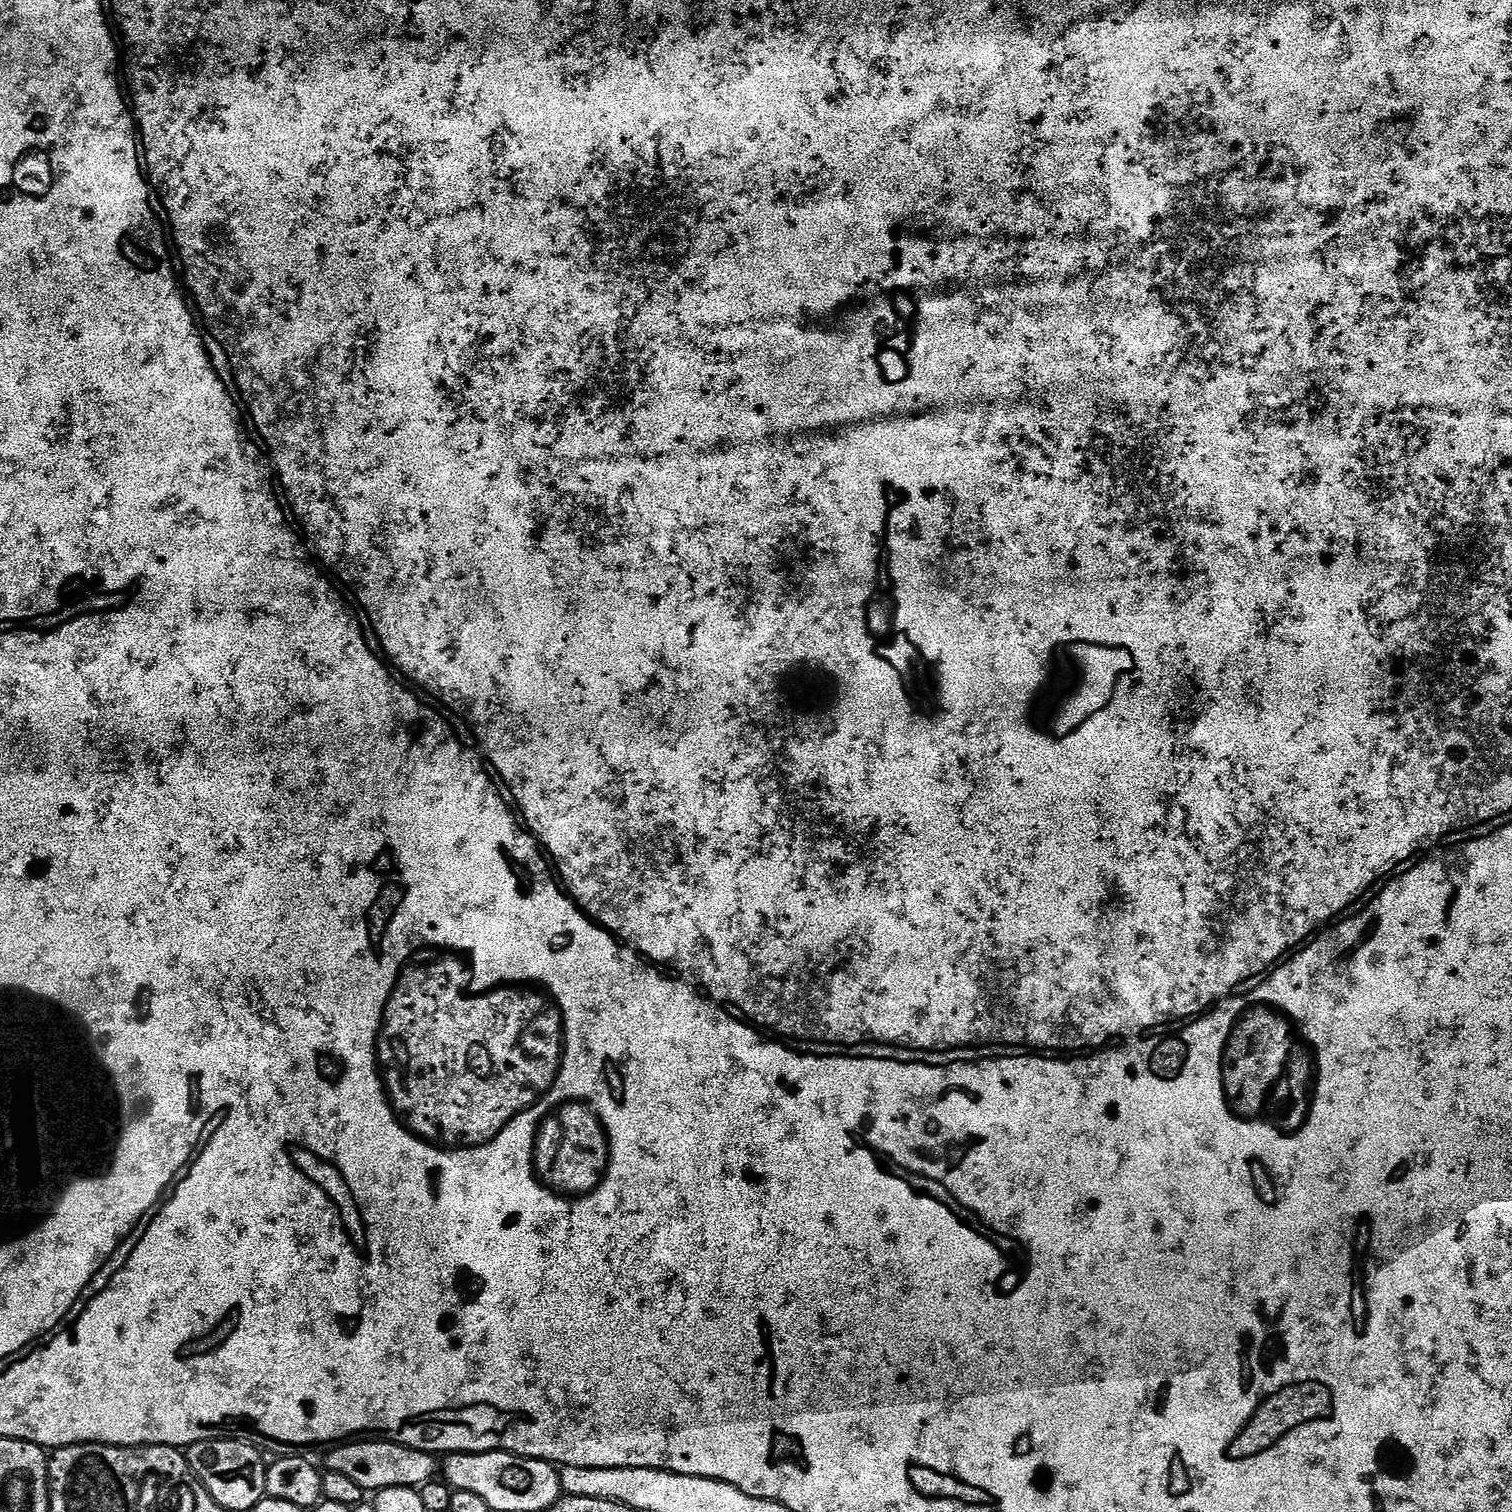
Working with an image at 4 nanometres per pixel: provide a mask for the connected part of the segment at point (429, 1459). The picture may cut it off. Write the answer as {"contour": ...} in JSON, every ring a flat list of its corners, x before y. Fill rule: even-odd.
{"contour":[[358,1440,351,1444,341,1444,327,1453,327,1471,347,1474,362,1486,365,1493,375,1494,390,1486,410,1486,419,1488,428,1483,438,1472,438,1460,431,1452,414,1450,410,1446,395,1444,389,1440]]}

